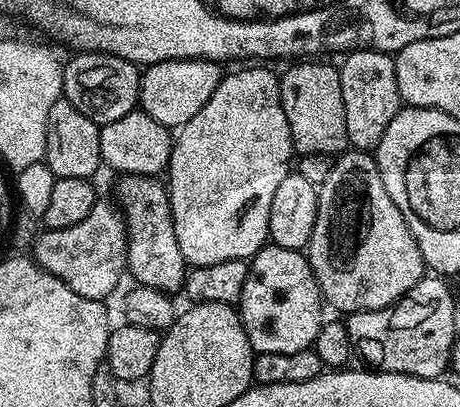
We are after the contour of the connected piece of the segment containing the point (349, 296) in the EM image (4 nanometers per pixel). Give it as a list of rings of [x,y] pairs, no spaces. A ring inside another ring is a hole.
[[[354,149],[344,151],[332,162],[329,177],[325,177],[318,189],[317,221],[305,254],[311,261],[320,295],[342,313],[380,311],[393,306],[409,293],[409,289],[413,289],[413,285],[417,285],[419,279],[424,278],[425,264],[401,209],[393,205],[393,197],[389,197],[385,190],[385,181],[381,181],[374,154]]]

